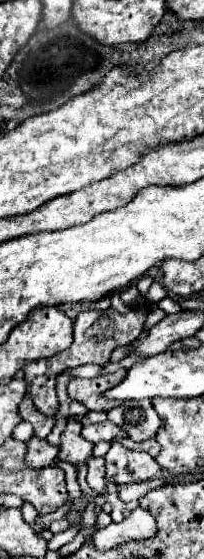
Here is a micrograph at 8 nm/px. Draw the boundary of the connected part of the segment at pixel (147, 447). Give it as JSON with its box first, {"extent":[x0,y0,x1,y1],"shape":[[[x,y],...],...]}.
{"extent":[117,438,161,458],"shape":[[[121,438],[121,440],[117,440],[117,442],[121,442],[123,446],[127,446],[127,448],[131,448],[131,450],[143,450],[143,452],[151,454],[153,458],[155,458],[155,456],[159,454],[159,450],[161,450],[161,446],[157,444],[155,438],[145,440],[145,442],[133,442],[133,440],[129,440],[129,438]]]}

